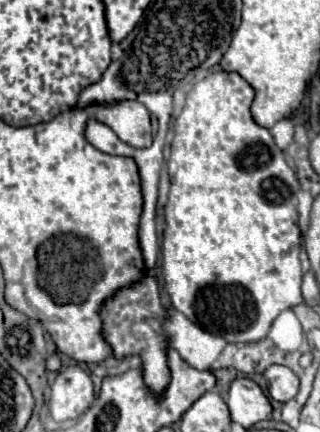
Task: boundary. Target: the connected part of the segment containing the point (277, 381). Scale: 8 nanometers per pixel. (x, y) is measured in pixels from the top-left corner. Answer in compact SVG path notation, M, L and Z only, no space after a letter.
M272 364L266 372L264 372L266 384L268 384L268 394L276 400L276 402L288 402L290 398L294 398L294 394L298 392L298 376L280 364Z

